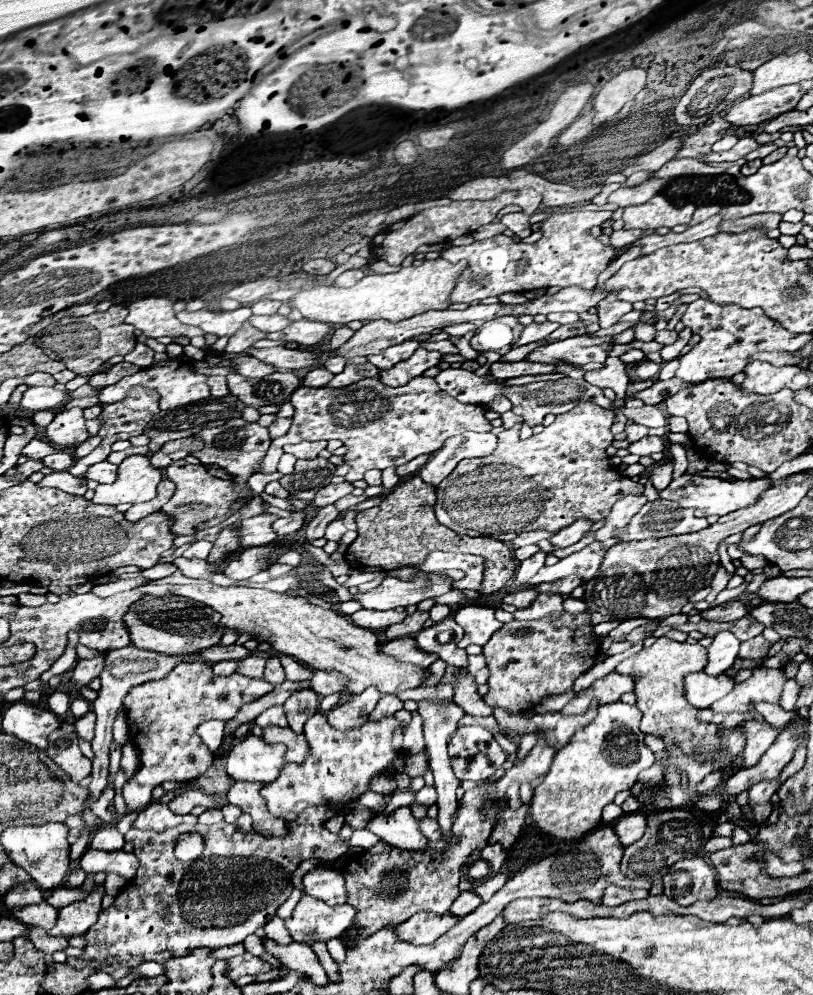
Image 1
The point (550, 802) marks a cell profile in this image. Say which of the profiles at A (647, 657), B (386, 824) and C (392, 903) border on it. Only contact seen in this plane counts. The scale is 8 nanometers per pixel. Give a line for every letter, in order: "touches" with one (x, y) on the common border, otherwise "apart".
A: touches (640, 720)
B: apart
C: touches (551, 763)

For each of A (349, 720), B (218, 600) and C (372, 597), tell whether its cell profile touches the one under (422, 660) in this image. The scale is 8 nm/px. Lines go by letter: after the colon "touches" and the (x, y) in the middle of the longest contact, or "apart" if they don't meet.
A: apart
B: touches (401, 659)
C: apart

